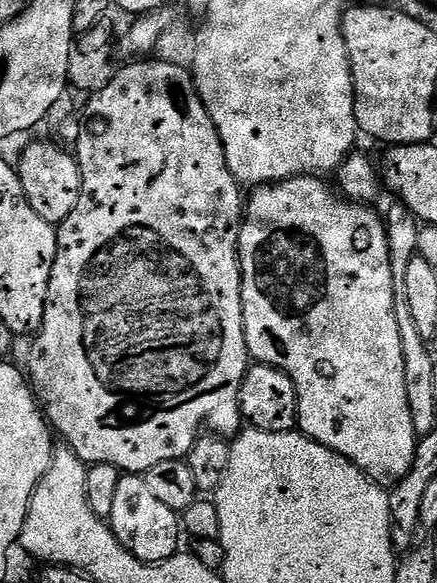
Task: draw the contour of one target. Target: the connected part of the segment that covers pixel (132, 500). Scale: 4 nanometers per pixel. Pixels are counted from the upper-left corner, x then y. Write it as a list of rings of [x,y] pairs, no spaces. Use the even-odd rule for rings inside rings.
[[[125,474],[119,480],[119,488],[115,491],[115,505],[111,516],[107,519],[113,527],[113,535],[134,554],[141,562],[161,563],[178,553],[177,546],[183,539],[183,526],[179,521],[178,511],[167,508],[155,495],[147,489],[144,477]]]

